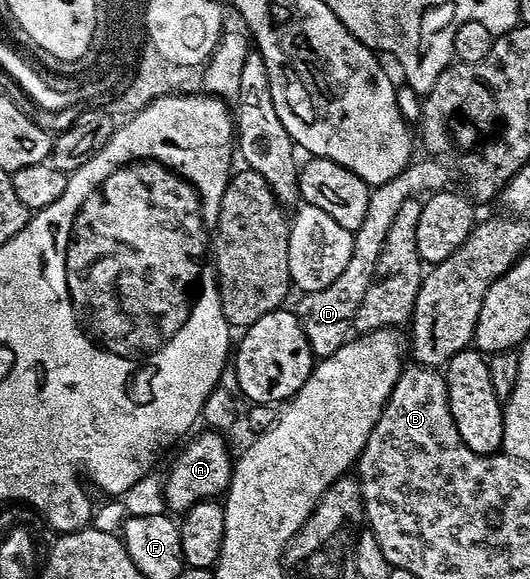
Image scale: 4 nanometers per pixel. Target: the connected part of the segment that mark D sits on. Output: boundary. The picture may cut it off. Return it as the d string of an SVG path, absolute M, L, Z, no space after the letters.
M437 158L424 159L414 159L408 168L404 168L395 178L391 178L391 182L383 182L370 191L367 218L363 218L363 222L353 233L353 253L351 262L347 262L347 270L343 270L343 274L339 274L339 278L335 278L331 286L304 293L300 297L302 300L295 305L297 317L301 319L301 325L307 334L314 357L324 358L335 354L339 346L343 346L350 340L351 333L354 331L353 320L363 302L363 294L367 294L377 274L379 254L383 254L387 232L395 222L395 214L399 214L399 206L403 206L403 202L408 200L440 192L448 185L445 184L449 180L449 168L445 165L448 163Z

